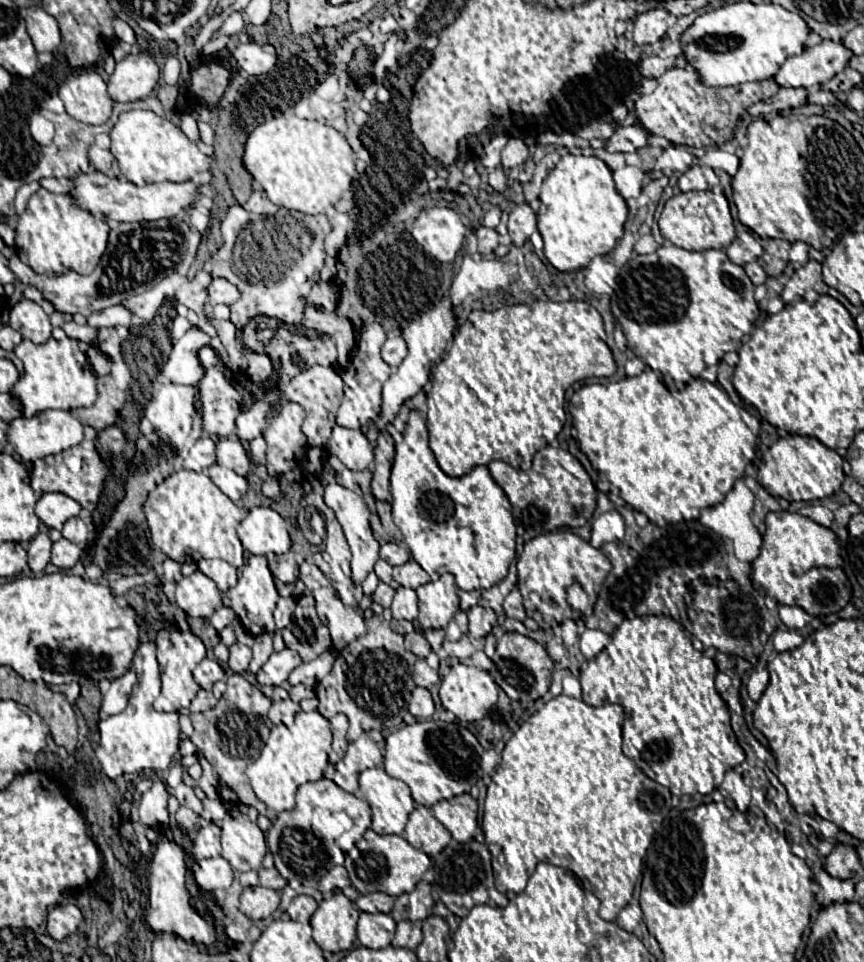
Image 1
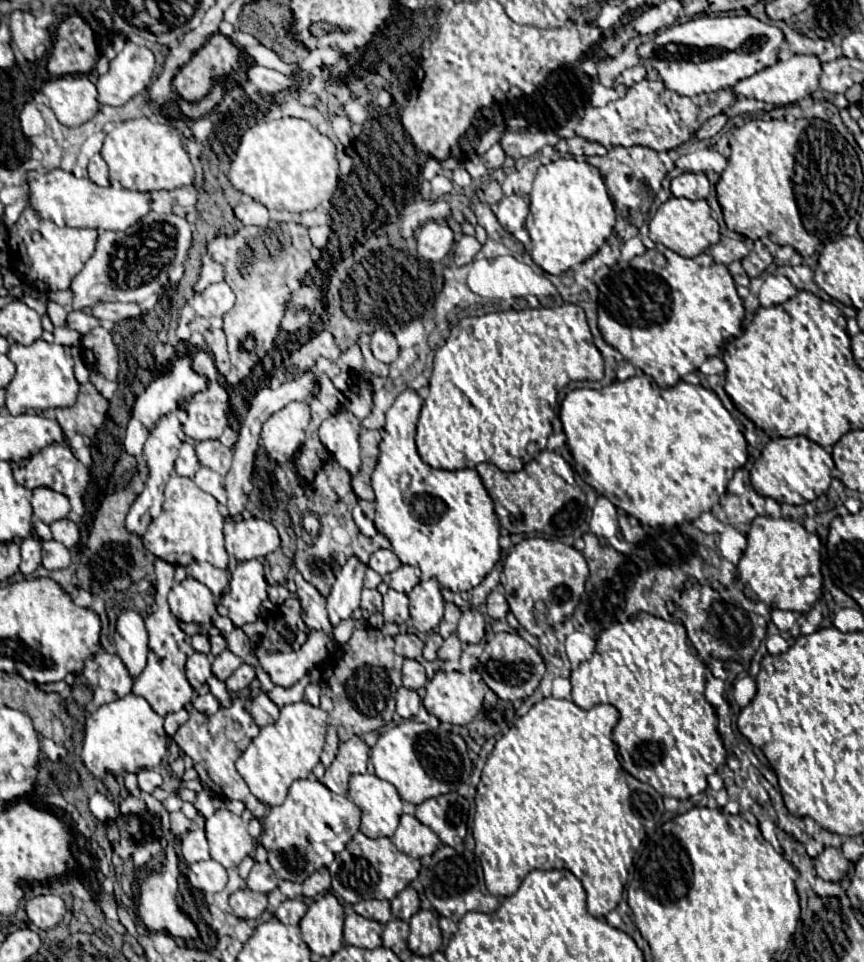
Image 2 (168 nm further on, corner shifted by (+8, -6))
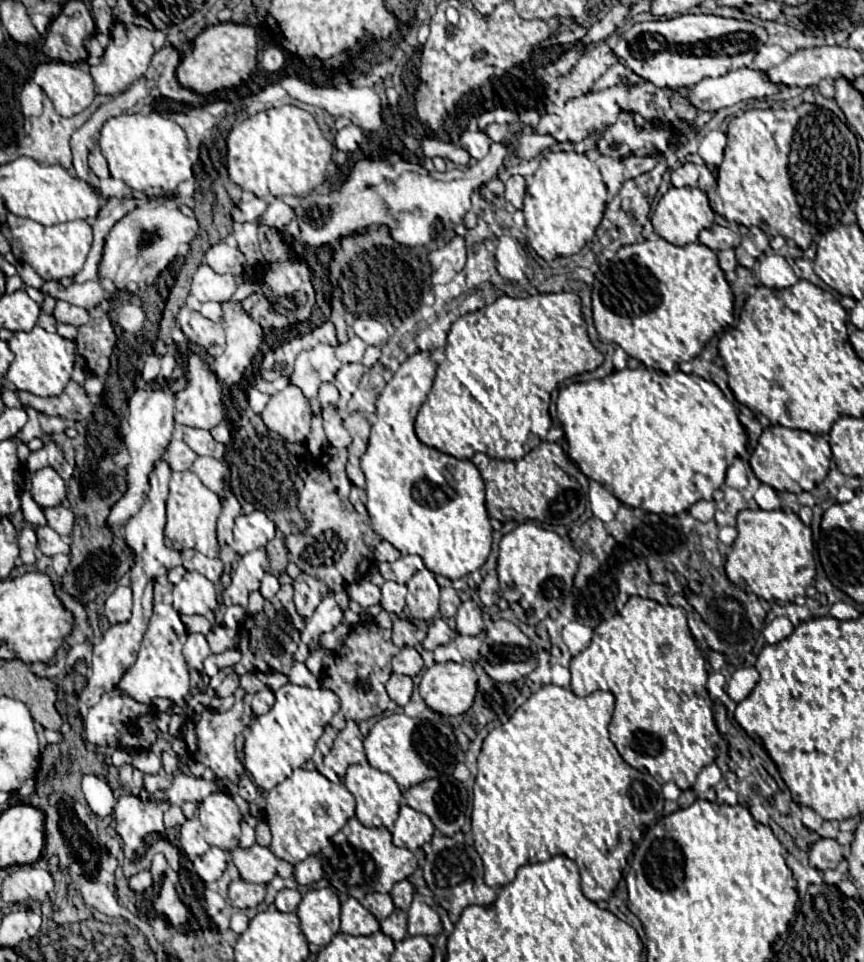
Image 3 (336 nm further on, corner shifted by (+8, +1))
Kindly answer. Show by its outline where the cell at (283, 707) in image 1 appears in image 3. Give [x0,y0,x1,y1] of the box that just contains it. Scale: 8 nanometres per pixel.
[251,689,275,717]

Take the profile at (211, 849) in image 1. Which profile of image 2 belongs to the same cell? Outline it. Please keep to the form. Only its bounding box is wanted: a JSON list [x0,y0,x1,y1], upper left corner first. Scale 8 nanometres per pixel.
[181,828,209,864]

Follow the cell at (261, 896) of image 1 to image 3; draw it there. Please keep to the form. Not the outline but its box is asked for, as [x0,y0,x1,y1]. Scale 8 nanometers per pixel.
[229,879,268,909]

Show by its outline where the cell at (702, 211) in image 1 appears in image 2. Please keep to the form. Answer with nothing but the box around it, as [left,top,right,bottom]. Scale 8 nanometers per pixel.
[649,196,719,258]

